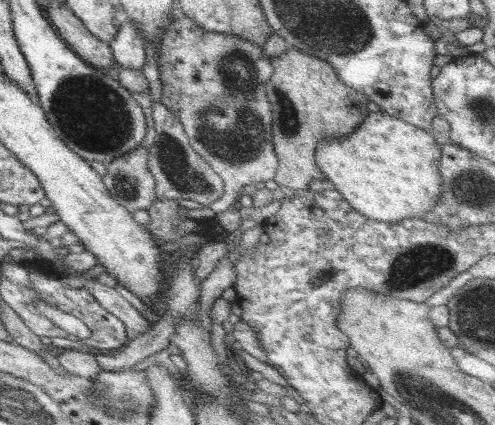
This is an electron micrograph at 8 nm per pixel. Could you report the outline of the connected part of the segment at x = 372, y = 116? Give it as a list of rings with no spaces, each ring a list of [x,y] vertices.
[[[369,113],[369,115],[361,122],[361,125],[355,132],[340,138],[339,140],[321,140],[317,144],[317,150],[315,150],[315,161],[322,171],[325,177],[326,184],[329,187],[334,187],[341,195],[343,199],[349,203],[350,208],[357,211],[357,213],[363,215],[369,220],[376,220],[385,223],[399,223],[407,219],[420,219],[423,216],[429,214],[429,210],[437,204],[442,192],[442,175],[438,170],[439,158],[441,157],[441,147],[437,144],[433,134],[427,130],[414,127],[413,124],[405,123],[405,120],[386,115],[385,113]]]

